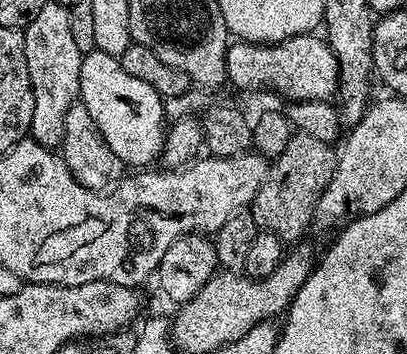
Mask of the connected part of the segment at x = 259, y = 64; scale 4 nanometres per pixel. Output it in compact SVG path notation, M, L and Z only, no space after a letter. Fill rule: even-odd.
M321 34L288 37L279 43L234 41L226 48L226 78L229 86L242 91L275 91L286 101L335 98L338 90L338 62Z

